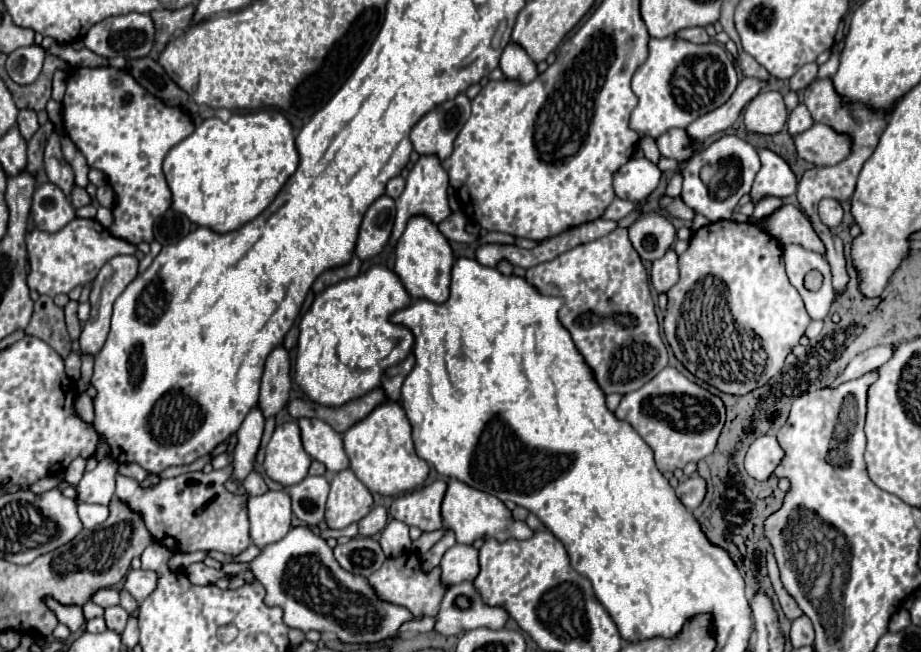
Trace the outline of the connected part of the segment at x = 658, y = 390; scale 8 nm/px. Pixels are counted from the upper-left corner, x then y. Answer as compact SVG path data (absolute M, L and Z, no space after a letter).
M666 367L640 389L626 393L614 415L620 421L630 423L650 445L660 471L674 471L690 461L700 461L714 451L716 439L724 427L726 411L722 399L688 381L674 367Z

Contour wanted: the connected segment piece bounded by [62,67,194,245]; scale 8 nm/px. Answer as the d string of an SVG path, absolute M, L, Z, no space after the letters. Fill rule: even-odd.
M114 67L72 69L66 81L66 95L62 99L62 111L64 111L64 131L68 133L72 143L78 147L78 151L88 159L88 165L108 175L110 185L118 195L118 203L112 209L114 223L108 227L108 231L114 237L126 239L134 245L142 241L150 243L154 239L152 225L156 217L166 213L166 209L170 207L170 189L162 173L162 161L176 143L192 135L194 131L192 119L180 107L166 107L160 99L152 97L144 87L140 87L128 71L114 69ZM124 95L132 95L132 103L124 105Z

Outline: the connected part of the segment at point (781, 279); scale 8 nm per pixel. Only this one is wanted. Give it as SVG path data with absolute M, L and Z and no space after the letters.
M718 221L698 229L690 247L680 255L680 281L668 291L664 335L676 359L692 375L722 393L746 395L766 385L784 367L784 359L798 345L810 321L800 293L786 277L782 245L752 223Z

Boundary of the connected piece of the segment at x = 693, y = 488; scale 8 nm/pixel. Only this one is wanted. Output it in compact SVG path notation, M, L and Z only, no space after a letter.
M692 475L676 487L676 495L688 509L696 509L706 495L706 481L700 475Z

